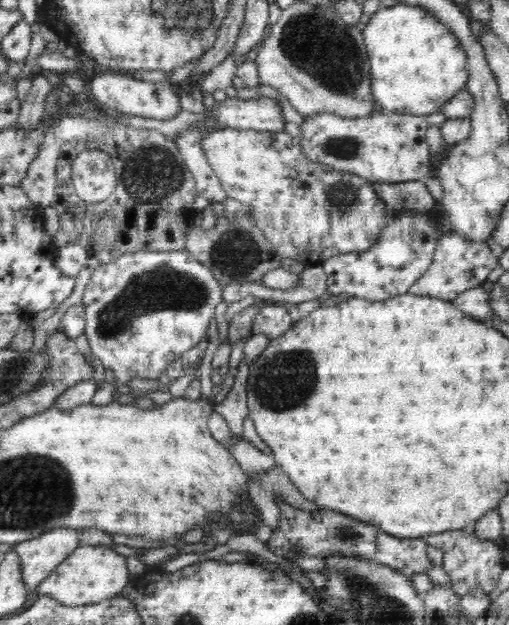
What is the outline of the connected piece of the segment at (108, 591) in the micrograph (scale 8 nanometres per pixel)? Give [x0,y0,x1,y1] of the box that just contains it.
[36,545,130,606]

